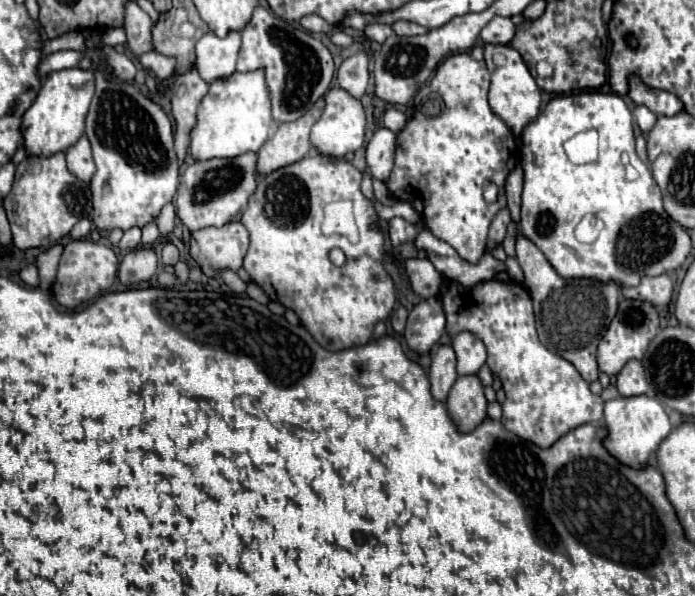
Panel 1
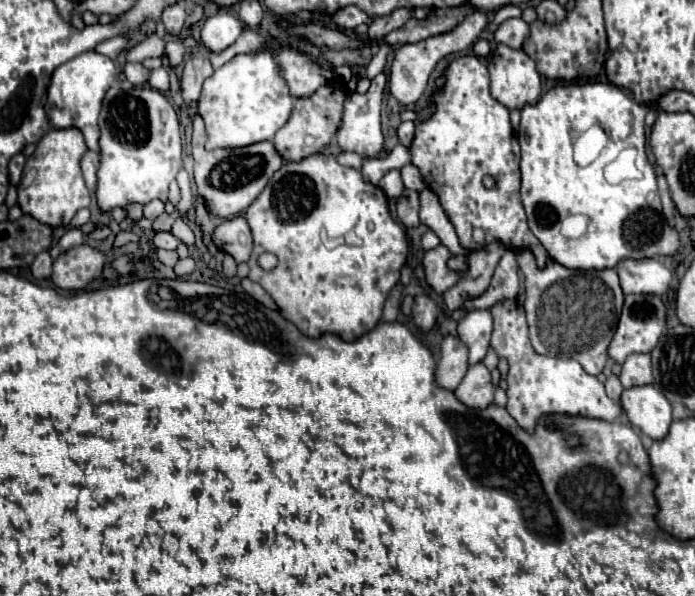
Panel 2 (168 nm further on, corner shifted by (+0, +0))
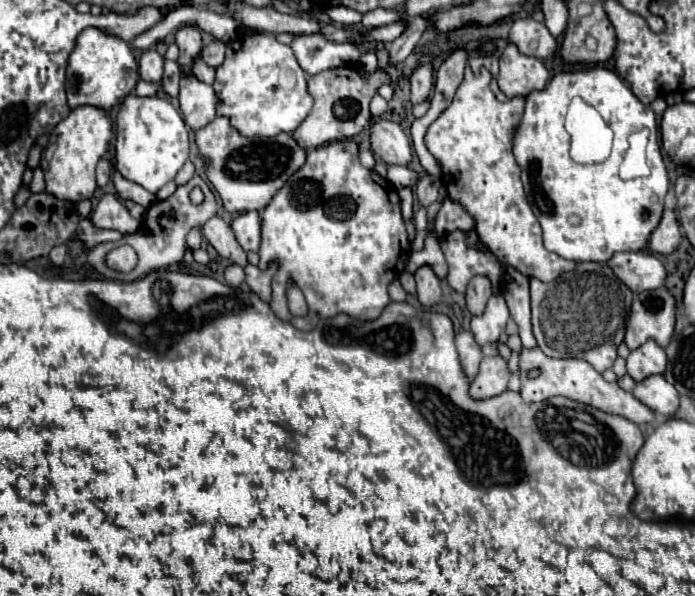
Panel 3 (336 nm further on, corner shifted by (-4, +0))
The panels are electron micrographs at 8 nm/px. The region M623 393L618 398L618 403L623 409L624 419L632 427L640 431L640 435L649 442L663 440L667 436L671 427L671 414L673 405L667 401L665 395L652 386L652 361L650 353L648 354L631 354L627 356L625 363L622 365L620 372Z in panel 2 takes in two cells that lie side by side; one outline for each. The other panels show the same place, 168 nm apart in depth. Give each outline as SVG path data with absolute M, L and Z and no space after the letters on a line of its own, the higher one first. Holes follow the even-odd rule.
M634 353L627 356L620 374L618 378L620 378L623 389L652 385L652 361L650 353Z
M652 385L623 389L621 397L618 398L618 403L623 409L625 421L640 431L643 438L647 439L649 436L649 442L663 440L668 434L671 422L674 422L671 420L673 405L667 401L665 395Z

